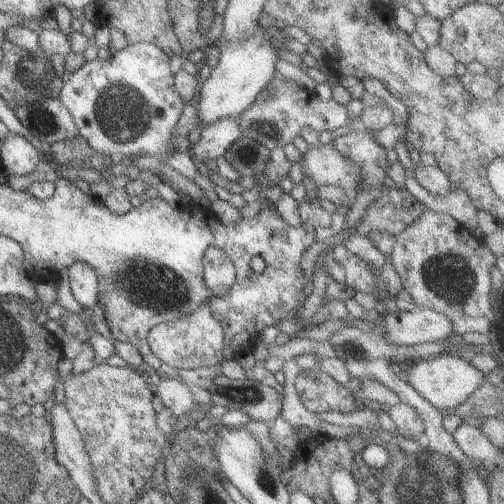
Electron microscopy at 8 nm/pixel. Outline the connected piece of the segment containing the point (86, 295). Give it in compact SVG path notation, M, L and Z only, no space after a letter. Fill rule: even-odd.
M77 261L68 267L70 291L76 302L84 309L92 309L99 306L99 279L94 268L83 261Z

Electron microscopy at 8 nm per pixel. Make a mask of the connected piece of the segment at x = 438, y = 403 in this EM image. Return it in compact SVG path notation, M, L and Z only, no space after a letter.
M447 351L436 357L415 362L406 379L414 391L418 392L429 404L446 412L463 404L483 384L485 375L458 354Z

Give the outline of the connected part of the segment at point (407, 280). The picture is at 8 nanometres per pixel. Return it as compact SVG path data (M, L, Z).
M426 210L411 226L395 236L388 260L398 272L402 288L410 294L415 308L425 307L450 319L455 316L484 317L492 311L491 271L497 258L484 243L449 215Z

